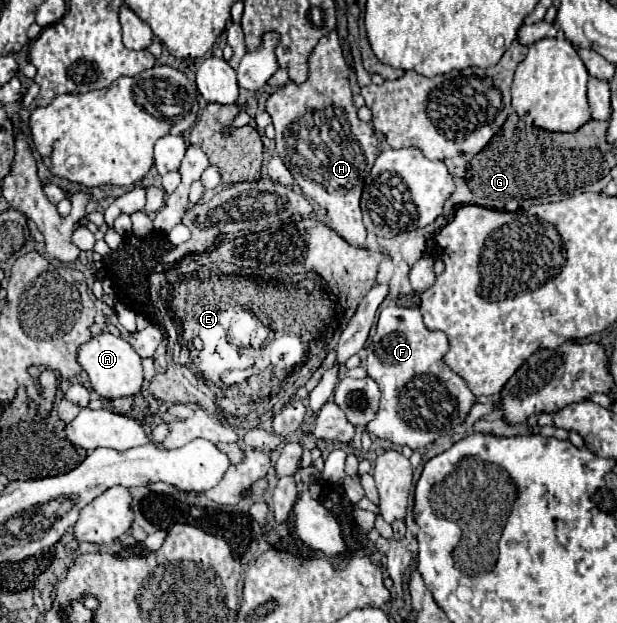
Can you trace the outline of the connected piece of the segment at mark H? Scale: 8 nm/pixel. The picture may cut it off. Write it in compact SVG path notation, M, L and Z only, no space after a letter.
M331 31L323 39L319 39L319 43L315 45L307 61L309 61L309 77L305 83L301 85L287 83L285 87L277 89L267 99L267 111L277 131L277 137L275 137L277 153L281 161L285 163L285 167L291 171L295 183L303 189L303 193L327 211L329 227L353 247L367 247L367 239L365 239L367 233L361 221L359 199L361 199L365 177L369 175L373 161L379 155L377 137L375 137L375 131L357 117L357 107L351 101L353 93L349 87L349 67L343 59L337 31Z

